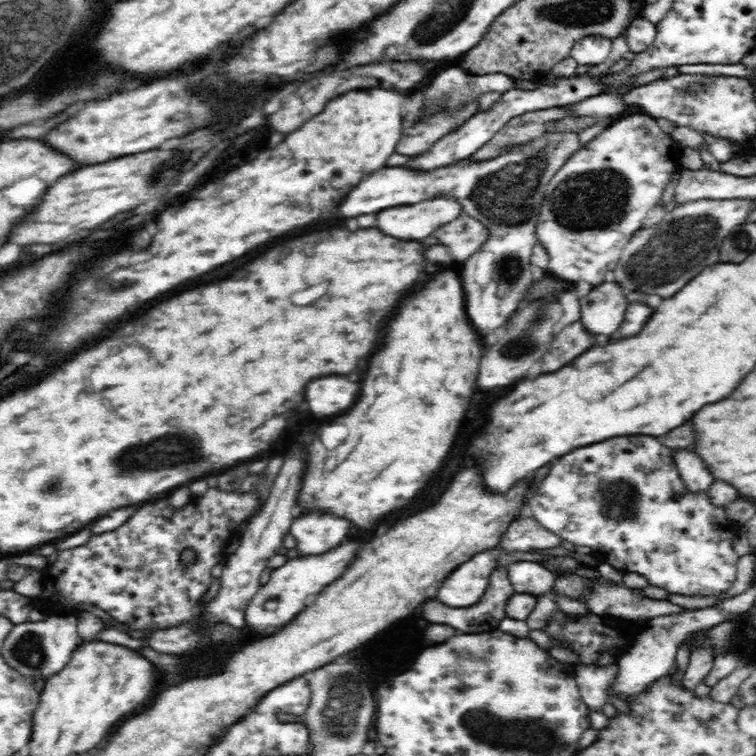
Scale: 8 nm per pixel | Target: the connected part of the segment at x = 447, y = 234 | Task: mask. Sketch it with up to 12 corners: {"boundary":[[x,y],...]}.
{"boundary":[[468,214],[434,232],[464,262],[487,244],[488,227]]}

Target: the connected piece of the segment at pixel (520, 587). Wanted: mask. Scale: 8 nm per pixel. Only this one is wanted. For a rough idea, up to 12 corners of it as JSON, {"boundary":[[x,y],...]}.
{"boundary":[[534,562],[508,566],[520,594],[544,594],[554,574]]}

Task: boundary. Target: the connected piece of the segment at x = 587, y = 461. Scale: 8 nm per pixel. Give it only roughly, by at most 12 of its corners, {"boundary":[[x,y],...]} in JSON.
{"boundary":[[672,452],[562,456],[533,518],[652,586],[722,595],[736,522]]}

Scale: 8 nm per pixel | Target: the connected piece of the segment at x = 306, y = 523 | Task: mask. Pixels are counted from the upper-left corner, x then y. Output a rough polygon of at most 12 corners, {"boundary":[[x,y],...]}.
{"boundary":[[320,512],[296,514],[289,532],[299,556],[345,543],[352,524]]}

